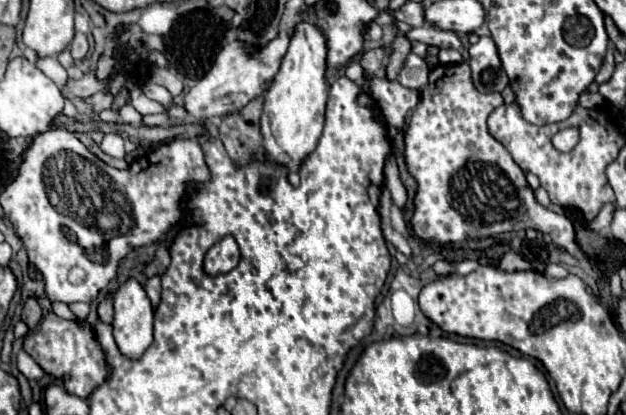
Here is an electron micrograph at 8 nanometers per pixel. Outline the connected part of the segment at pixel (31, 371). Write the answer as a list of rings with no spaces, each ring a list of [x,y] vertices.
[[[21,351],[17,355],[17,367],[19,371],[27,377],[27,379],[41,379],[45,375],[45,371],[35,363],[35,359],[31,359],[25,351]]]

